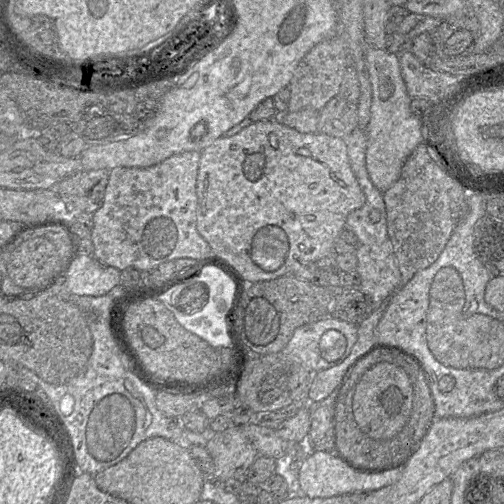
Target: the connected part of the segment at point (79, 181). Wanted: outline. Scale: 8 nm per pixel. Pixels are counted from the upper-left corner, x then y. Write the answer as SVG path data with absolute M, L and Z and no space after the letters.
M110 170L80 171L60 181L54 189L70 214L93 214L103 202Z

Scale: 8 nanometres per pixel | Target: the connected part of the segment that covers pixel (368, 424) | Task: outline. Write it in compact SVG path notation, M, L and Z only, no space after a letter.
M381 362L367 370L356 386L352 411L359 429L373 439L394 438L409 420L413 402L410 379L402 367Z

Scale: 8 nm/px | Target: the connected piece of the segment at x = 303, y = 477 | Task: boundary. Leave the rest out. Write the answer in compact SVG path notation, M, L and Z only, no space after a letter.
M310 451L298 471L301 493L310 498L329 498L353 493L368 493L396 482L403 471L402 466L379 474L362 473L349 468L334 456L332 451Z

